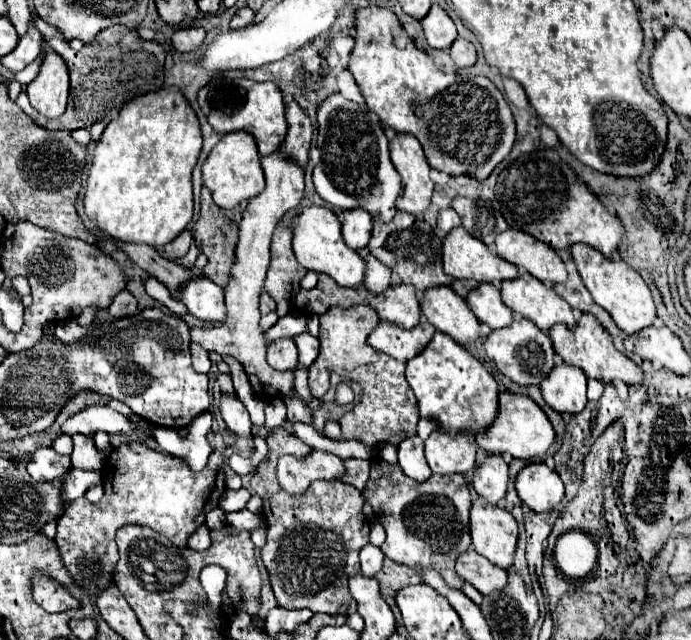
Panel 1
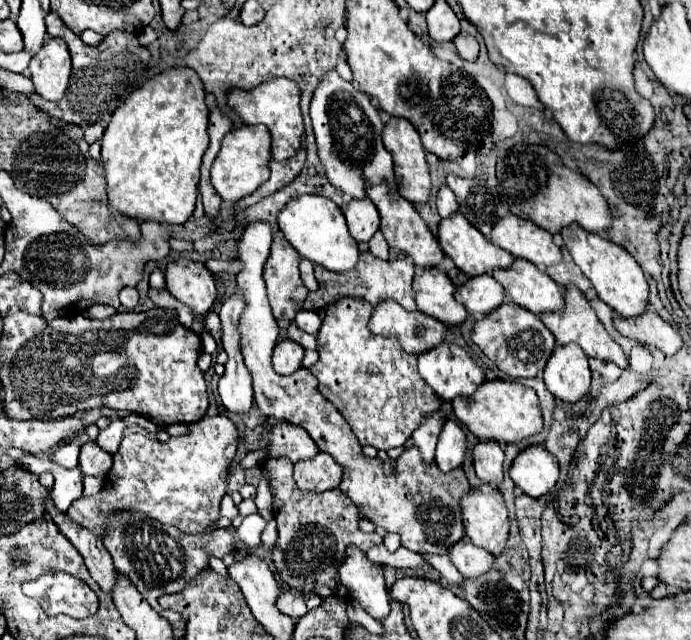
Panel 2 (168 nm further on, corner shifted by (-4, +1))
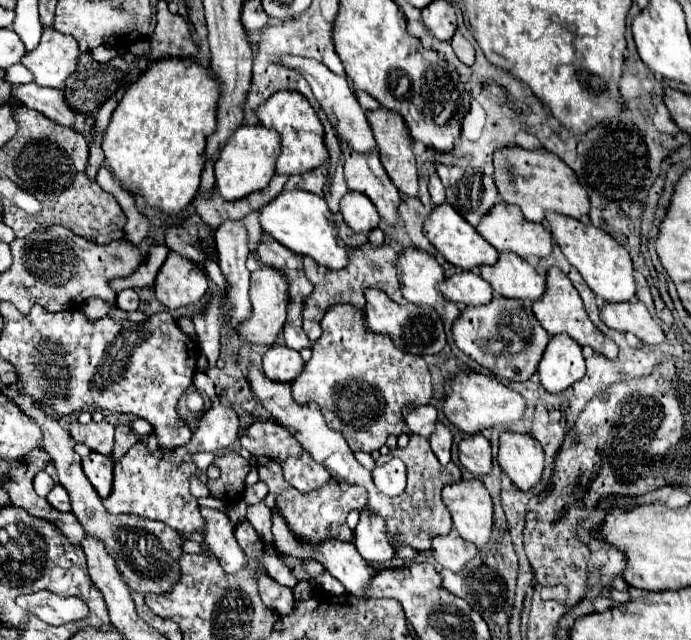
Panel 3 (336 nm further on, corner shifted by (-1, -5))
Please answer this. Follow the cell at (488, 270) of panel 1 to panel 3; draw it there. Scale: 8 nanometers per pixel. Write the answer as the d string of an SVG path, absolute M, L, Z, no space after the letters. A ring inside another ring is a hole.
M447 202L441 204L439 208L437 208L437 206L433 208L433 212L429 214L429 218L425 220L423 232L425 232L425 236L429 238L429 242L445 256L445 260L447 260L449 264L461 268L461 270L469 270L469 272L475 270L475 272L477 272L479 266L483 266L483 264L493 266L493 264L497 262L497 258L499 258L499 252L493 250L493 246L489 246L489 244L477 234L477 230L473 230L473 226L469 226L469 224L465 222L465 218L461 218Z

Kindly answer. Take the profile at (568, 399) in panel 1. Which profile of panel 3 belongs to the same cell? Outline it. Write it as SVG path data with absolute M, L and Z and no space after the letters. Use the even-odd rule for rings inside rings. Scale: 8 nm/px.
M551 338L547 350L539 362L539 380L543 388L551 394L559 394L571 388L585 376L585 358L581 346L571 338Z

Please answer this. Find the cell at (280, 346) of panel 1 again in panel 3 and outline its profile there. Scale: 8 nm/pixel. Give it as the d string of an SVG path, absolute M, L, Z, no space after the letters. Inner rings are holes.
M273 346L263 356L263 372L271 380L277 380L277 382L293 382L301 374L301 370L303 370L303 360L301 360L299 352L297 350L289 350L287 346Z

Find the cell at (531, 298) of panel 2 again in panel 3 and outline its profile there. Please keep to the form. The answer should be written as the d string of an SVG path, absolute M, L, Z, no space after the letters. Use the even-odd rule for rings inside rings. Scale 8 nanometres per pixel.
M499 254L499 262L493 266L481 266L481 276L491 284L493 292L503 298L515 298L523 302L535 302L545 294L545 278L523 258L515 254Z

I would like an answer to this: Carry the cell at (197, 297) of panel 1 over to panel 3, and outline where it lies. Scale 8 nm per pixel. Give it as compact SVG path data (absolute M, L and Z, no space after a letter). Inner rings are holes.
M169 252L155 278L155 296L167 308L183 308L197 304L207 292L205 272L191 260Z

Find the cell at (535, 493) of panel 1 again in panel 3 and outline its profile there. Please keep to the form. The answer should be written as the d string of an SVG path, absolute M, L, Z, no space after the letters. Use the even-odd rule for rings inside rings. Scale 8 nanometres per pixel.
M503 432L497 462L519 490L529 492L541 482L545 454L535 438L527 434Z

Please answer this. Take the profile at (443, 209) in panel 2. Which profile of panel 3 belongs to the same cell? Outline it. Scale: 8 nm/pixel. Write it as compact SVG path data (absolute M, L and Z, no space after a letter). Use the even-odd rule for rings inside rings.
M431 174L431 180L429 180L429 194L431 194L431 200L435 206L441 206L445 204L445 188L439 180L437 174Z

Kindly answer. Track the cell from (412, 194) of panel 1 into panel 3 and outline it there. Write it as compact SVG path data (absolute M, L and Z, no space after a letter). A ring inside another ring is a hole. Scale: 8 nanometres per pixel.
M377 108L373 112L367 112L367 118L369 118L369 124L371 124L371 130L373 130L373 136L377 140L377 146L379 146L379 158L381 158L381 164L385 168L385 172L389 174L391 182L397 186L397 190L403 194L403 196L417 196L419 194L419 182L417 182L417 164L415 164L415 156L413 156L413 140L409 136L409 130L405 126L405 120L391 112L391 110L385 110L385 108Z

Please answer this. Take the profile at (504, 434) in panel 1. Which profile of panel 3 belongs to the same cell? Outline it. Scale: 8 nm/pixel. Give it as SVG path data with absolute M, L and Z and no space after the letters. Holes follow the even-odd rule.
M467 372L463 376L457 376L449 382L449 394L445 396L443 412L447 420L459 428L463 434L479 434L483 430L489 430L493 426L503 426L509 422L519 422L527 410L525 398L511 390L509 386L501 384L497 378L477 374L477 372Z

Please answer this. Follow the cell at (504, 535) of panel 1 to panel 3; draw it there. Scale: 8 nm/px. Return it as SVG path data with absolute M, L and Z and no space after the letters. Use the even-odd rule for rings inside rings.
M461 480L443 488L445 506L463 540L485 548L493 532L493 502L481 480Z

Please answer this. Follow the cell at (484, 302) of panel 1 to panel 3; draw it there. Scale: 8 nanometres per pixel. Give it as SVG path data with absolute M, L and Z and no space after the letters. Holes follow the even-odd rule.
M459 272L441 282L437 290L445 296L445 300L455 302L457 306L483 306L493 300L489 282L475 272Z

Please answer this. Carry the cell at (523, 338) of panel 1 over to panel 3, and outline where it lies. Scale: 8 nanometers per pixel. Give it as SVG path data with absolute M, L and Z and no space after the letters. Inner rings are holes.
M493 298L485 306L469 306L453 324L453 340L459 350L491 370L497 378L515 382L525 382L537 372L549 338L531 306L525 306L525 302L505 302L505 298Z

